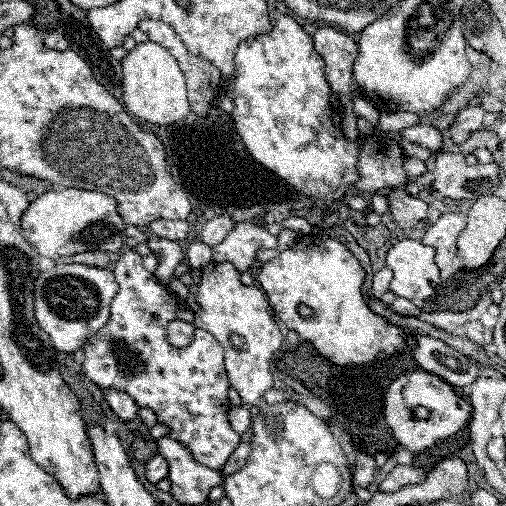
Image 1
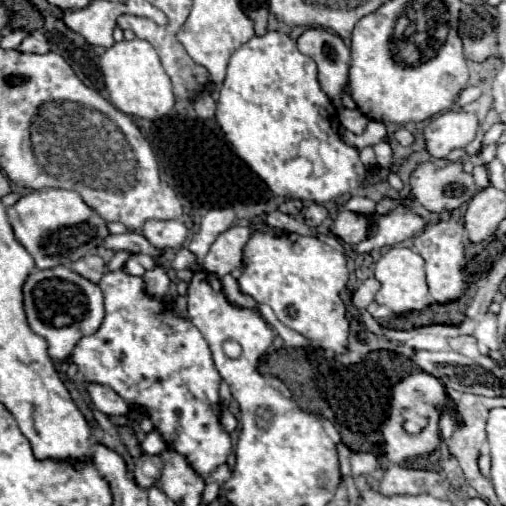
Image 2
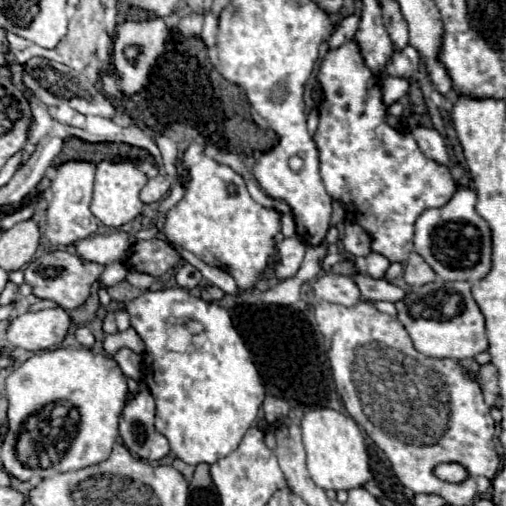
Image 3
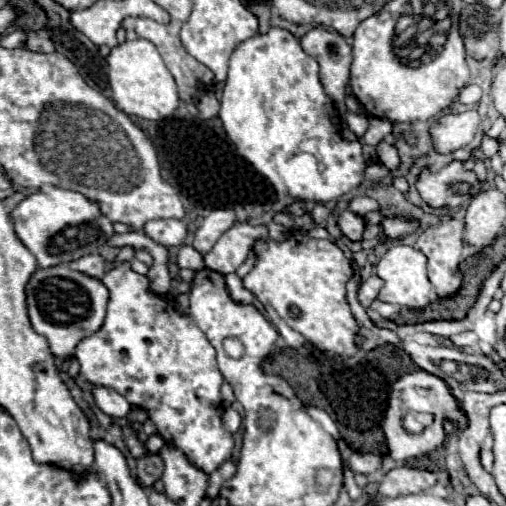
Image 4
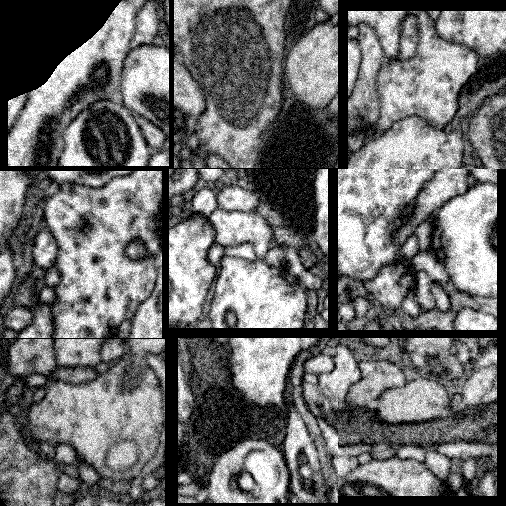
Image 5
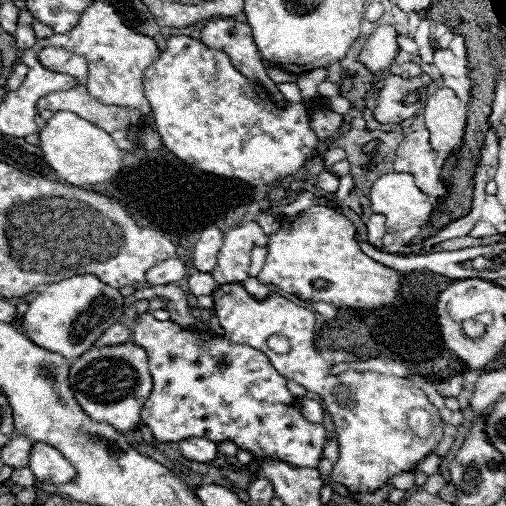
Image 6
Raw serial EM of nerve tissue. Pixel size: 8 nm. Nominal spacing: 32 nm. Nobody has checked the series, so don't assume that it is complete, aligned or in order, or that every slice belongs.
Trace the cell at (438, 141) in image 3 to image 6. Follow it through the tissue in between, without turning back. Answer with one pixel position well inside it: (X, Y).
(199, 450)

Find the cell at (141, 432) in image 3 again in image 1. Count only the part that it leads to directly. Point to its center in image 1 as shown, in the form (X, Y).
(338, 52)

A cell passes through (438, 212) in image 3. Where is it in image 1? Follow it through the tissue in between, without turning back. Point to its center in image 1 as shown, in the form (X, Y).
(72, 302)

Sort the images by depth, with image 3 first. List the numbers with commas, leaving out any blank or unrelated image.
3, 2, 4, 6, 5, 1

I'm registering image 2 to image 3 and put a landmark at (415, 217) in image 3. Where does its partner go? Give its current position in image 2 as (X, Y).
(102, 322)

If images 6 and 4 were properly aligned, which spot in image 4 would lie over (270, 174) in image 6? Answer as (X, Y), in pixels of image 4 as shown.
(304, 190)

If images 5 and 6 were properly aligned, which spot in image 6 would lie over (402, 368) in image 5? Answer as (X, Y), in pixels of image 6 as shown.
(411, 127)

